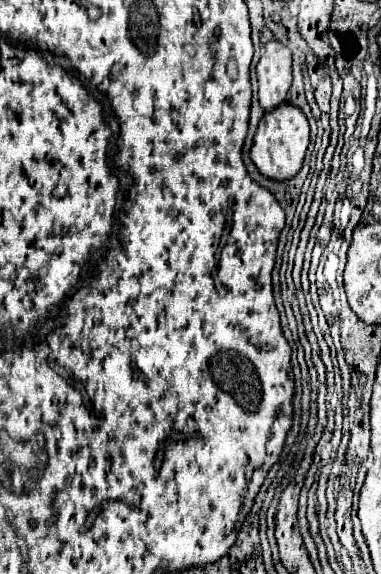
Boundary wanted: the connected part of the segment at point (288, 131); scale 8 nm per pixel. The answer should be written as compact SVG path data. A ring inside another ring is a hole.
M281 103L281 107L275 107L273 111L265 113L263 119L259 121L259 129L255 133L255 141L251 147L251 161L255 163L259 173L265 175L267 179L287 181L295 177L303 167L307 145L309 145L309 123L305 113L291 103Z

